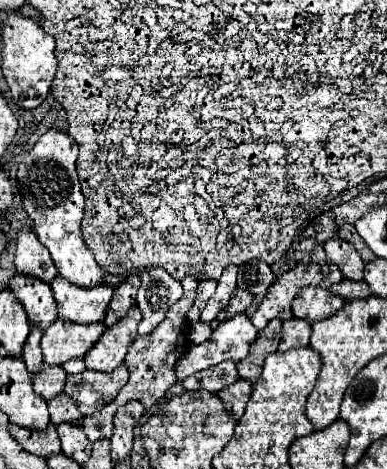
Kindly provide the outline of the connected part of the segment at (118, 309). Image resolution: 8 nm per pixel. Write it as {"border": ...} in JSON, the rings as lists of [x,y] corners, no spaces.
{"border":[[[130,276],[128,280],[124,280],[120,286],[114,288],[114,296],[110,300],[110,306],[104,314],[104,326],[114,326],[122,316],[126,316],[126,312],[130,310],[130,306],[136,304],[136,292],[140,288],[140,276]]]}

